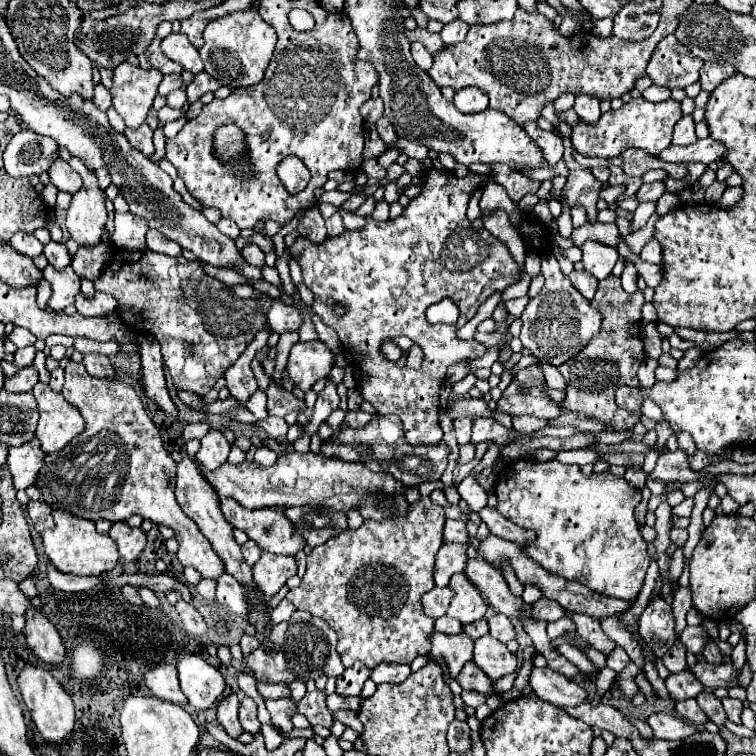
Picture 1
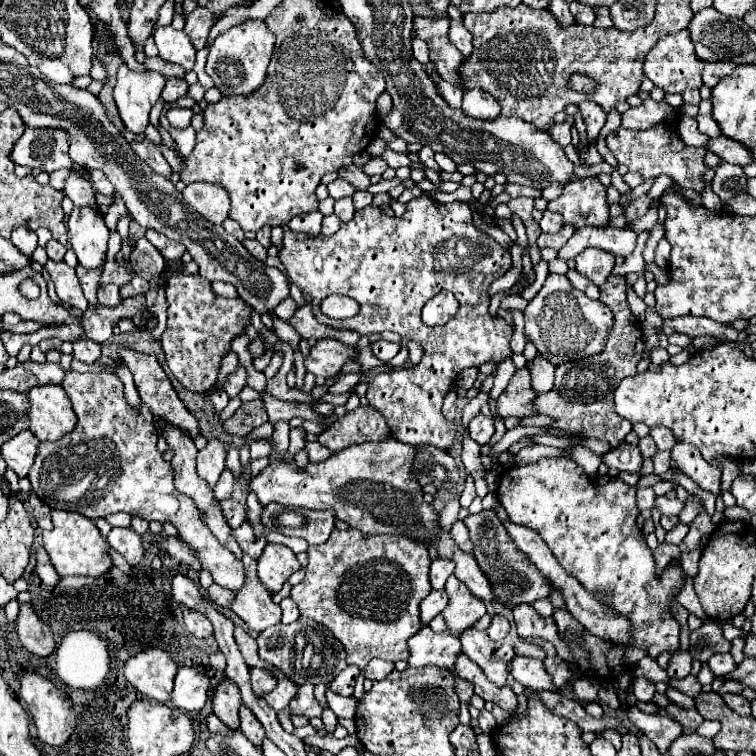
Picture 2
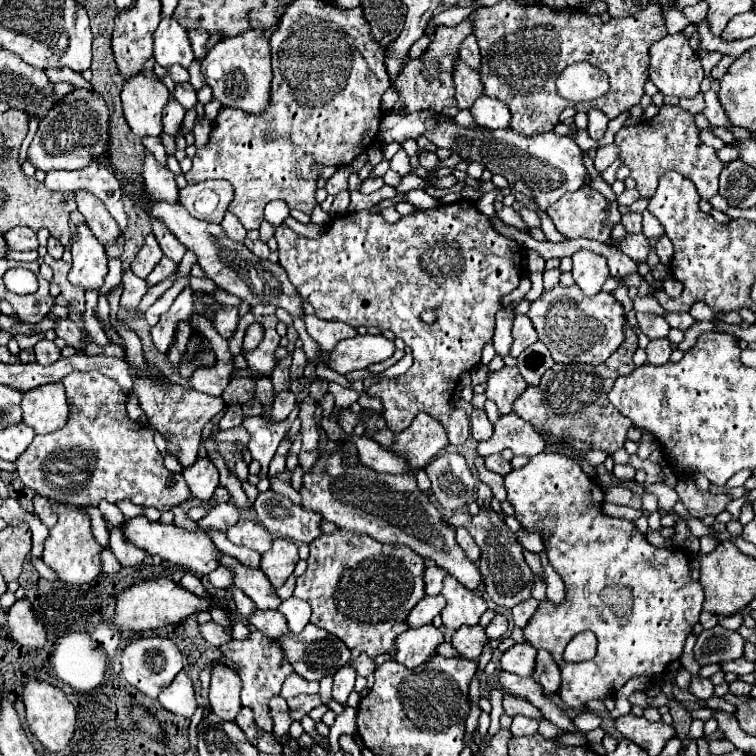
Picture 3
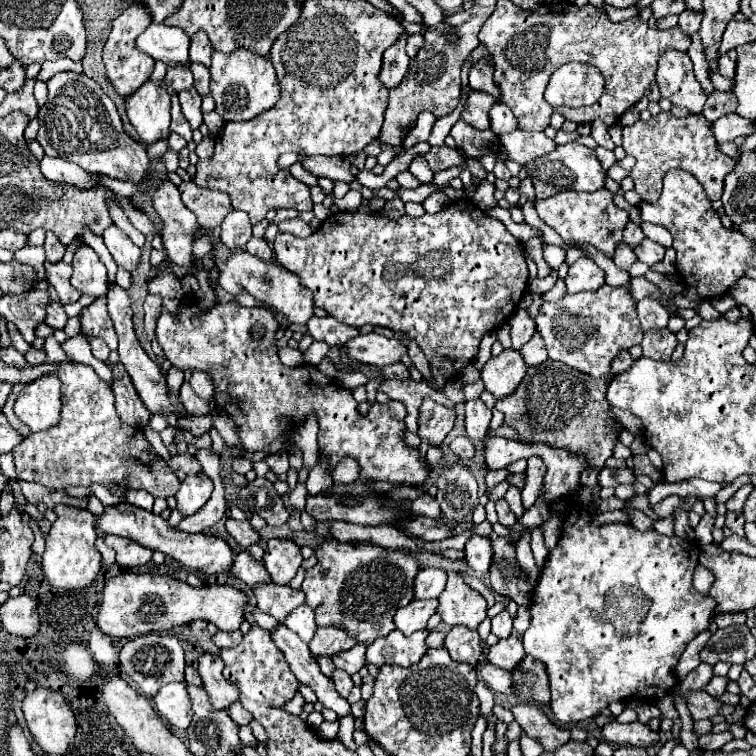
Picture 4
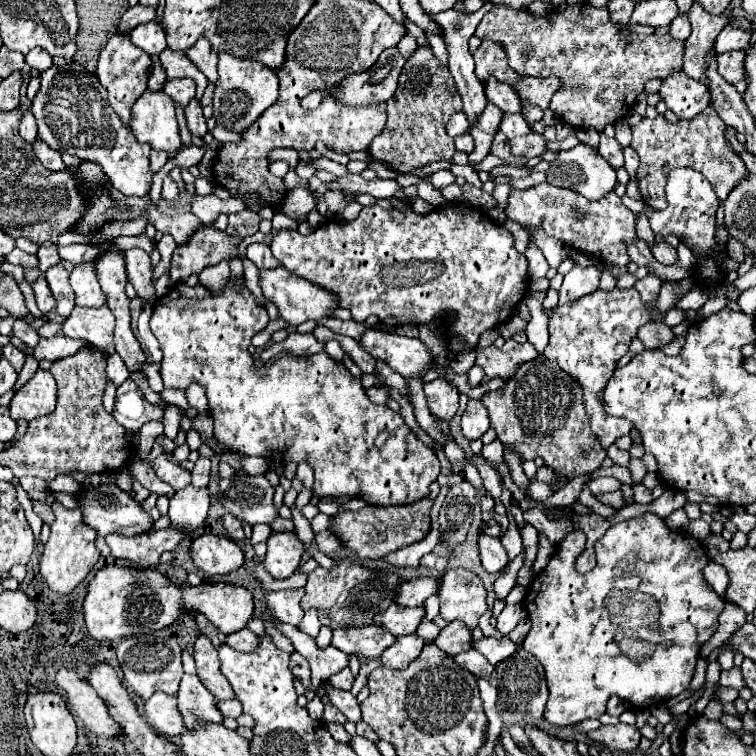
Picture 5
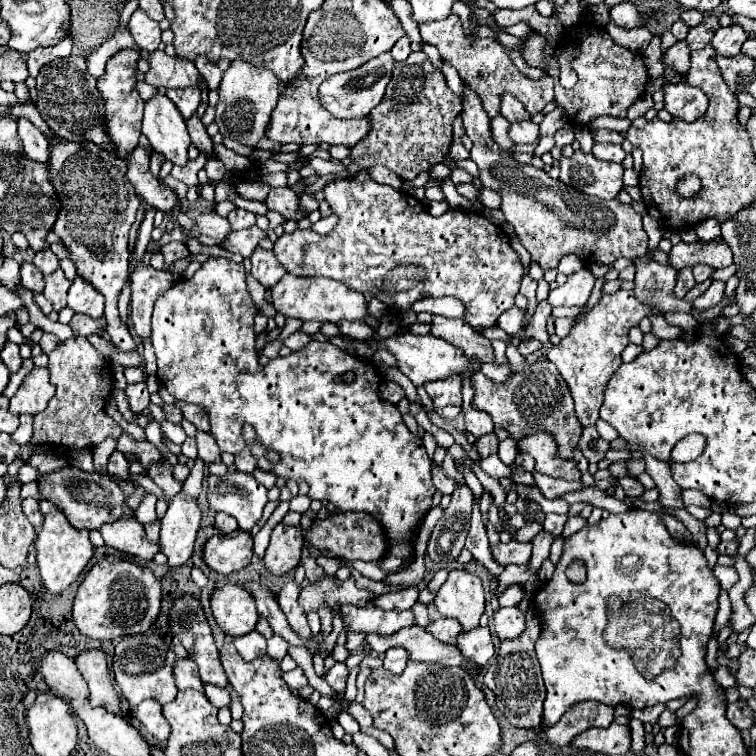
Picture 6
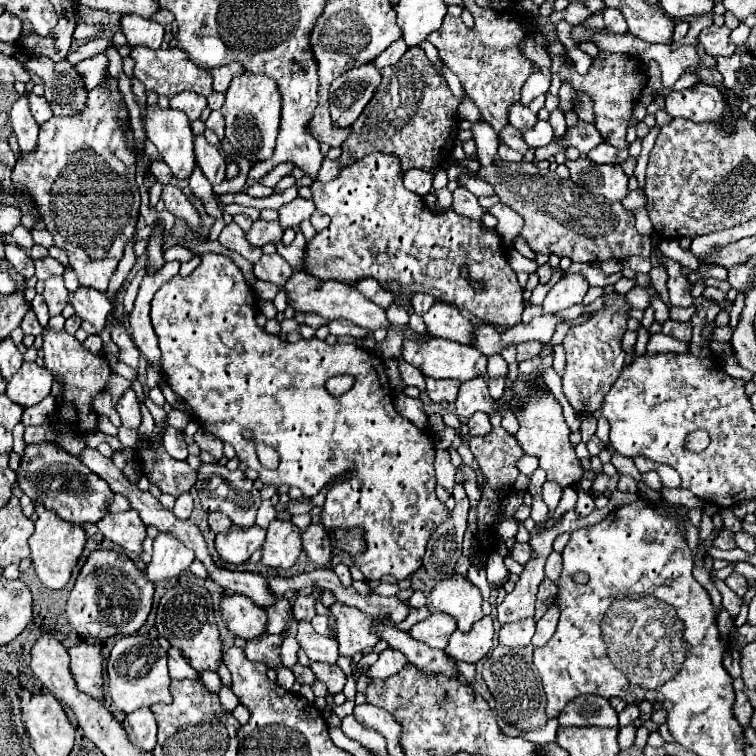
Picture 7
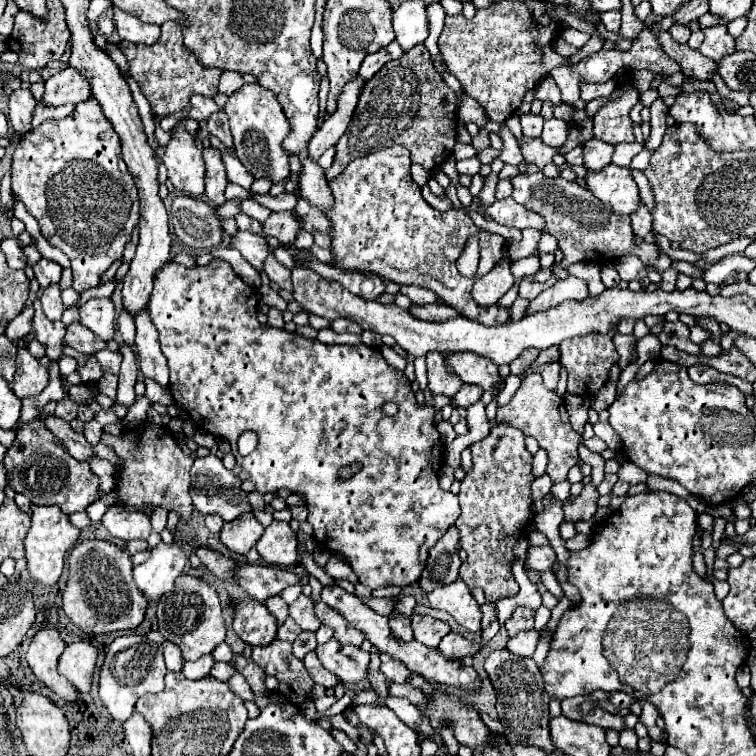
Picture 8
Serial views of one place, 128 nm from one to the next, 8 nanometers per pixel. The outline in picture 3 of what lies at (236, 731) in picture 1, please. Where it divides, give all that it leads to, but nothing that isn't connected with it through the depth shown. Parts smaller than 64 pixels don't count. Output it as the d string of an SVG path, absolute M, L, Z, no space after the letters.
M220 662L212 670L212 682L210 682L210 694L208 694L212 712L222 720L232 722L242 708L240 690L242 690L240 676L234 670L230 670L224 662Z

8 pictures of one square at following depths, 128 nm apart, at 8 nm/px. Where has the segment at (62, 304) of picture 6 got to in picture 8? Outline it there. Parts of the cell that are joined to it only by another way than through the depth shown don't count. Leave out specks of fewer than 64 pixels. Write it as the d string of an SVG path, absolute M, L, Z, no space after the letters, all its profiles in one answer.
M52 284L52 286L44 288L44 292L42 292L42 296L40 296L40 302L42 302L44 314L46 314L50 320L60 320L60 316L62 316L62 312L64 312L64 306L62 306L60 286L58 286L58 284Z

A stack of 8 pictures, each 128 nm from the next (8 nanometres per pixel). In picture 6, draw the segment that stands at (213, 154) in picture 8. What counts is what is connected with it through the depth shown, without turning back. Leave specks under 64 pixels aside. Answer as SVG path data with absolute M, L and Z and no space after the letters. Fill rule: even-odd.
M196 114L186 120L186 128L188 128L190 138L192 138L192 142L196 144L196 148L206 150L206 152L212 152L212 140L210 140L210 136L208 136L204 124L200 122L200 118L198 118ZM208 160L204 170L206 170L208 178L214 180L214 182L220 182L224 178L224 174L226 174L226 166L220 160Z

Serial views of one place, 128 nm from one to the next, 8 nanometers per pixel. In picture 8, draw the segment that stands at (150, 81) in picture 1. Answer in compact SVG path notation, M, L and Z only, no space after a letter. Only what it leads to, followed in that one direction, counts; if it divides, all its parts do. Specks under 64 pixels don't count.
M176 124L170 130L162 162L176 190L188 196L204 194L204 160L184 124Z

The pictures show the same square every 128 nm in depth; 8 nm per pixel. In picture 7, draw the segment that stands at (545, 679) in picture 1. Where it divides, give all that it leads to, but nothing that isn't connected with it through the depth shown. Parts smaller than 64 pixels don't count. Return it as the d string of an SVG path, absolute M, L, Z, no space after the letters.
M484 616L466 634L460 630L454 630L454 634L450 636L448 648L444 652L454 660L476 664L492 648L492 634L494 634L492 616Z

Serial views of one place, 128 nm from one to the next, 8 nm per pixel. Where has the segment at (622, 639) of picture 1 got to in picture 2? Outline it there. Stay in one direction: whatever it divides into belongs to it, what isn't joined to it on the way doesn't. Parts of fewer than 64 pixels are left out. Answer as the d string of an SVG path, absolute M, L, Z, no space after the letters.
M636 678L632 692L640 702L650 702L652 696L654 696L654 682L650 682L646 678Z

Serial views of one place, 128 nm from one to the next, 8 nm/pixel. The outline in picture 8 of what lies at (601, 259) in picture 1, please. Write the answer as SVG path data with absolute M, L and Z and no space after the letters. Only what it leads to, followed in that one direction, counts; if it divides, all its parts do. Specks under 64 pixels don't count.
M568 276L566 280L558 280L554 286L546 288L538 298L534 298L528 306L528 314L544 310L544 308L552 308L564 300L584 300L588 298L588 286L584 280Z

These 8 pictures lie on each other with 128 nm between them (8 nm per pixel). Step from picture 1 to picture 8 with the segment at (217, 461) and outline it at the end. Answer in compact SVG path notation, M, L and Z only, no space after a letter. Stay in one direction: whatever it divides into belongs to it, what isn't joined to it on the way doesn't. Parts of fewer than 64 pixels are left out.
M160 542L150 550L150 558L144 564L134 566L134 582L148 600L158 600L158 596L174 588L174 580L182 574L186 562L186 550L176 544Z

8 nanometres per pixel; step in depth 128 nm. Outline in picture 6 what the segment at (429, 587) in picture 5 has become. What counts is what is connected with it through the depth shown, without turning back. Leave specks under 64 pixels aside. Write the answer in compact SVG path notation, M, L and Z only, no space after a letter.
M410 586L404 590L376 596L374 606L382 608L382 610L410 610L416 604L416 600L418 600L418 588Z

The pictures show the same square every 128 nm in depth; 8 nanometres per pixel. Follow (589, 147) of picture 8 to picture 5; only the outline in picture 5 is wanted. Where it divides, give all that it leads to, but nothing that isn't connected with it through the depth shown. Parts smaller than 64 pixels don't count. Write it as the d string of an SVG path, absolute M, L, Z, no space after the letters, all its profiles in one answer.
M600 134L600 146L598 146L600 156L606 158L606 162L618 170L624 166L624 156L622 156L622 146L616 142L616 138L608 138L604 134Z

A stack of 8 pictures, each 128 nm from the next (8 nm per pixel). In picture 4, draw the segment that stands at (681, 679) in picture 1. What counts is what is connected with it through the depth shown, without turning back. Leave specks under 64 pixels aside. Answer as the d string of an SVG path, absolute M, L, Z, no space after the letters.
M714 676L702 690L708 692L710 696L722 696L722 692L726 692L726 684L728 684L728 678L718 678L718 676Z

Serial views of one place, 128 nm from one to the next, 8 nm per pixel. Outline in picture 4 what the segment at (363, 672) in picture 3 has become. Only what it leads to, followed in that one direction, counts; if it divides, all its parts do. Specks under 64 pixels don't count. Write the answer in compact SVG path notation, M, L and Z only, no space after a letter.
M356 644L352 650L342 652L340 656L334 656L334 664L336 664L336 668L342 668L348 674L356 674L366 664L364 652L366 652L366 646Z

